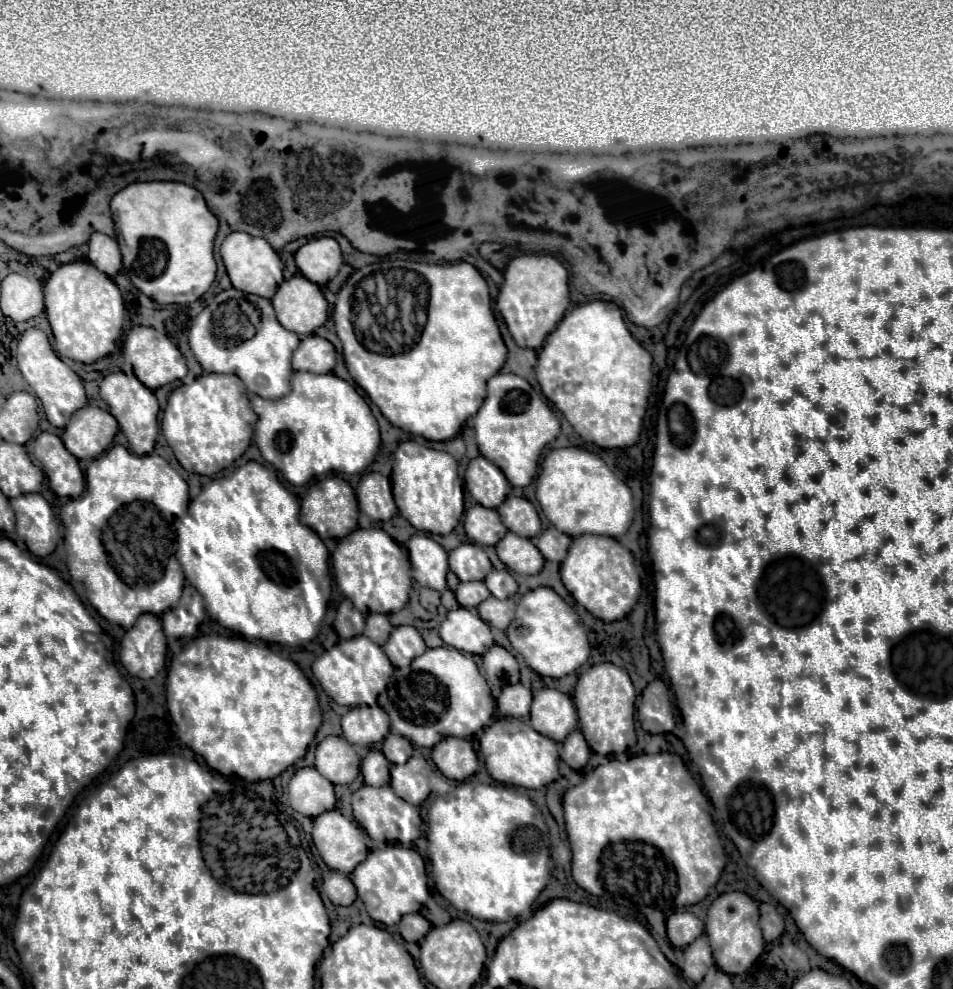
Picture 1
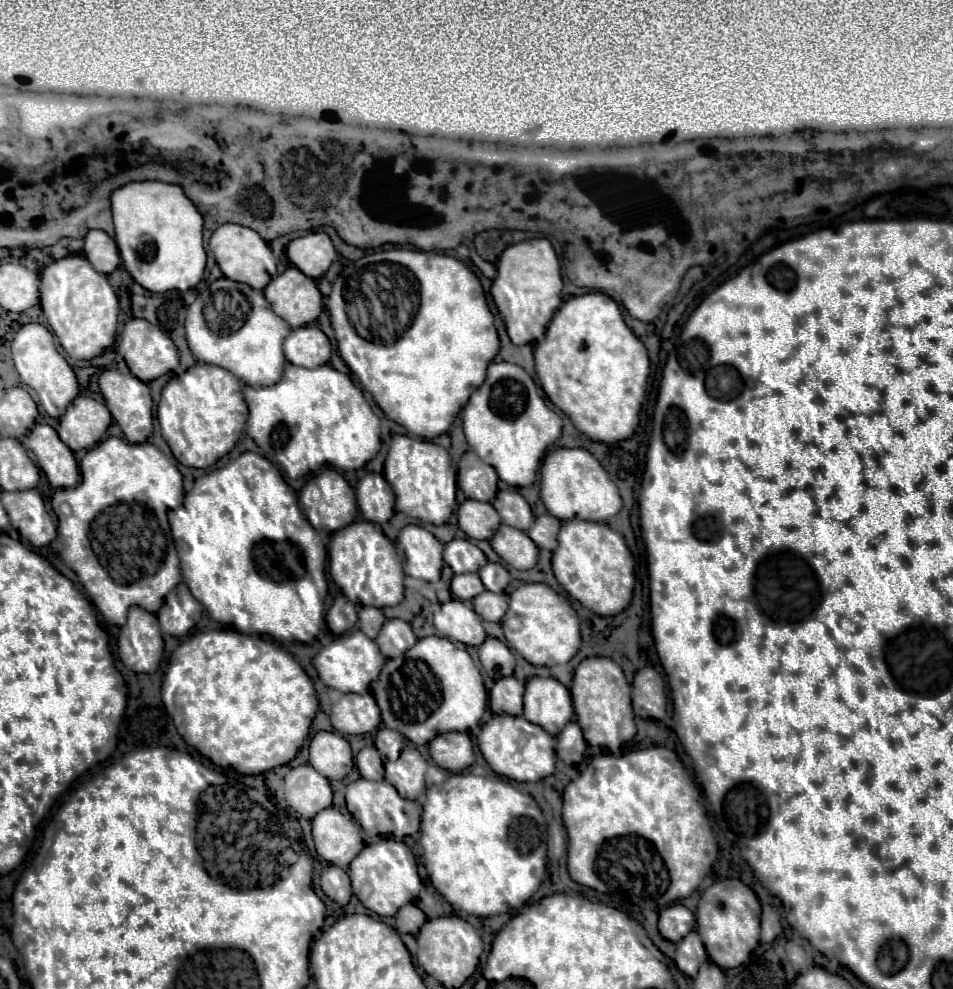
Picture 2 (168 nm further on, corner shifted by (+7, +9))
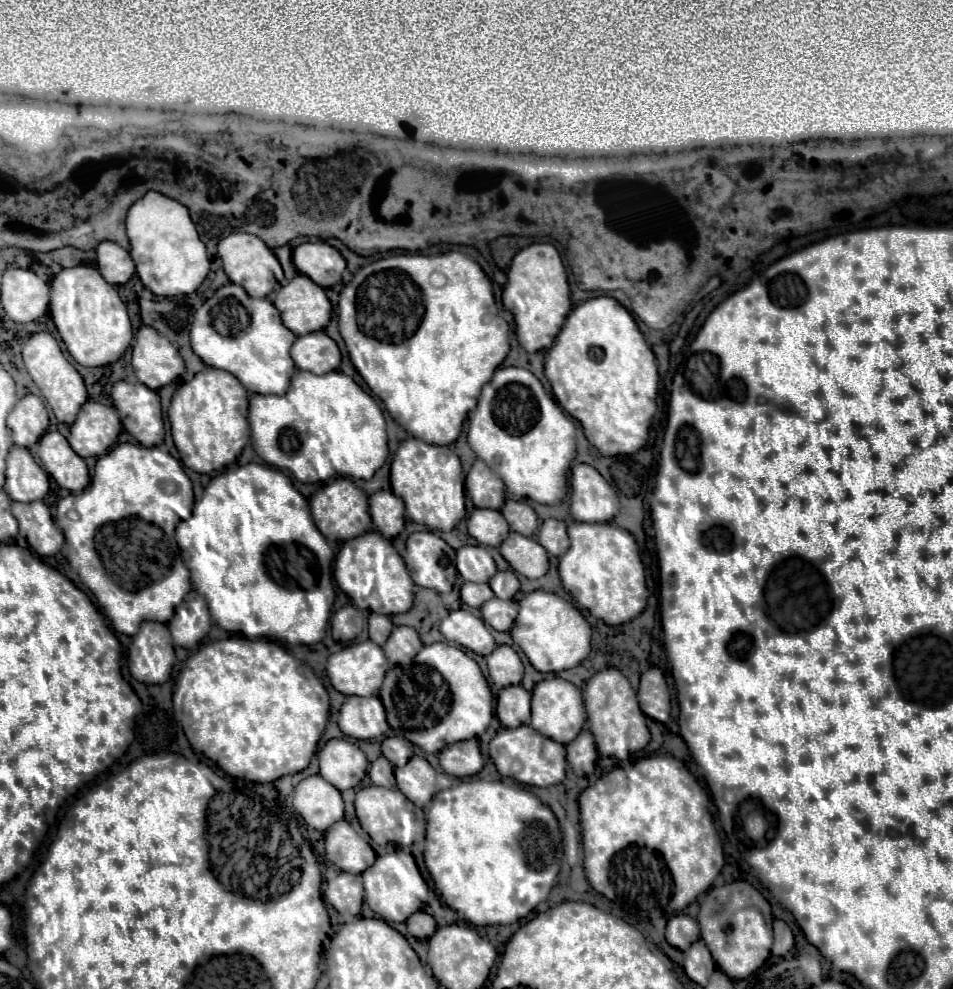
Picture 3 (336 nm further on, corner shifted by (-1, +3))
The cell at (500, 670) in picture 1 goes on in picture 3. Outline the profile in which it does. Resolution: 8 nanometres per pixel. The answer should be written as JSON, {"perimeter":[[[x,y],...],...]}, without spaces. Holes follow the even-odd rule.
{"perimeter":[[[497,646],[487,656],[487,668],[493,684],[499,688],[519,684],[523,678],[523,664],[511,646]]]}

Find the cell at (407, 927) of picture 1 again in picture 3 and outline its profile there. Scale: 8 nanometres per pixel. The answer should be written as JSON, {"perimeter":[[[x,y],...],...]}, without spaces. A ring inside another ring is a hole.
{"perimeter":[[[415,912],[413,916],[409,916],[409,920],[405,924],[407,924],[409,934],[419,940],[427,940],[437,930],[435,920],[427,912]]]}

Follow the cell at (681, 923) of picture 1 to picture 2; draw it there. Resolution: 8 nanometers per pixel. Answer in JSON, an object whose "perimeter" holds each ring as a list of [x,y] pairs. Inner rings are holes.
{"perimeter":[[[683,904],[667,906],[659,916],[659,932],[671,942],[679,942],[695,928],[695,916]]]}

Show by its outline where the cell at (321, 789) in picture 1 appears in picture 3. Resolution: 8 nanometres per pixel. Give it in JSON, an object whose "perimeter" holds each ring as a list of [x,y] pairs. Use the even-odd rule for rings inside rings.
{"perimeter":[[[319,774],[307,776],[295,786],[293,806],[303,820],[319,832],[325,832],[329,824],[343,818],[341,792]]]}

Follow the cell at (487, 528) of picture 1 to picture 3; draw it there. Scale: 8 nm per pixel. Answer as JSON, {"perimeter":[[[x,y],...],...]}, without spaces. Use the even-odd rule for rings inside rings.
{"perimeter":[[[475,508],[469,516],[469,534],[485,546],[499,546],[509,534],[509,524],[499,510]]]}

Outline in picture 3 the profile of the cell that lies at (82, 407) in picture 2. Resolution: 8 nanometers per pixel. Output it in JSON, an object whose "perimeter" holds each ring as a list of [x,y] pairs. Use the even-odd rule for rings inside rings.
{"perimeter":[[[87,400],[71,426],[69,444],[81,456],[101,456],[117,440],[121,422],[113,406]]]}

